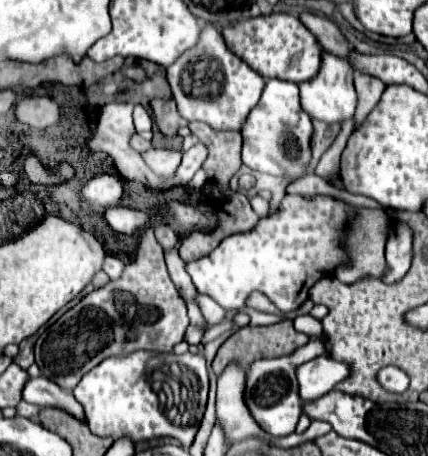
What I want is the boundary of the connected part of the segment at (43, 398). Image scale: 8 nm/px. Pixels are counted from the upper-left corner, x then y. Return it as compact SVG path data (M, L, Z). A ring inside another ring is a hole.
M46 376L28 378L24 384L24 390L22 390L22 398L30 404L40 406L40 408L46 408L46 406L58 406L62 410L66 408L78 420L84 420L82 418L82 406L78 406L72 392L62 390L60 386L56 386L56 382L48 380Z

